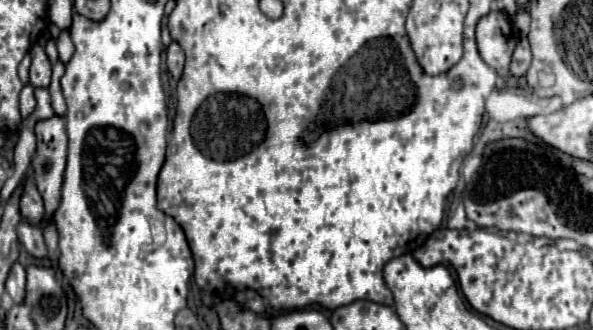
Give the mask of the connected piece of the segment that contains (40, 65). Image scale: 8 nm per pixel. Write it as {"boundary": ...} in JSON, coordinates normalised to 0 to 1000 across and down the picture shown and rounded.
{"boundary":[[[61,133],[61,139],[51,152],[51,170],[54,170],[51,255],[54,255],[54,261],[81,267],[81,255],[84,255],[84,224],[88,224],[88,200],[84,200],[84,188],[81,188],[81,170],[78,170],[74,145]]]}

